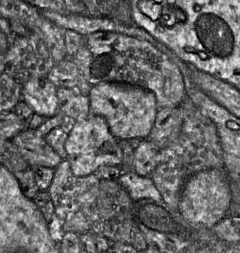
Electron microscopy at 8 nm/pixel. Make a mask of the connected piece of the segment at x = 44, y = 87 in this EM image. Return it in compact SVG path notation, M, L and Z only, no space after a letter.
M46 77L32 78L23 84L21 97L36 114L52 117L59 112L57 88Z

